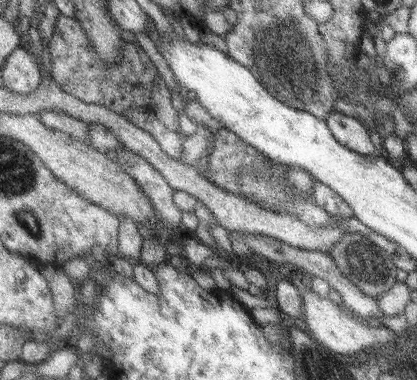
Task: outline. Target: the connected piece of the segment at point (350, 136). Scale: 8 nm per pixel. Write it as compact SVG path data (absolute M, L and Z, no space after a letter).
M330 113L323 122L331 136L351 152L361 156L379 156L374 144L370 142L368 132L355 118L340 113Z

